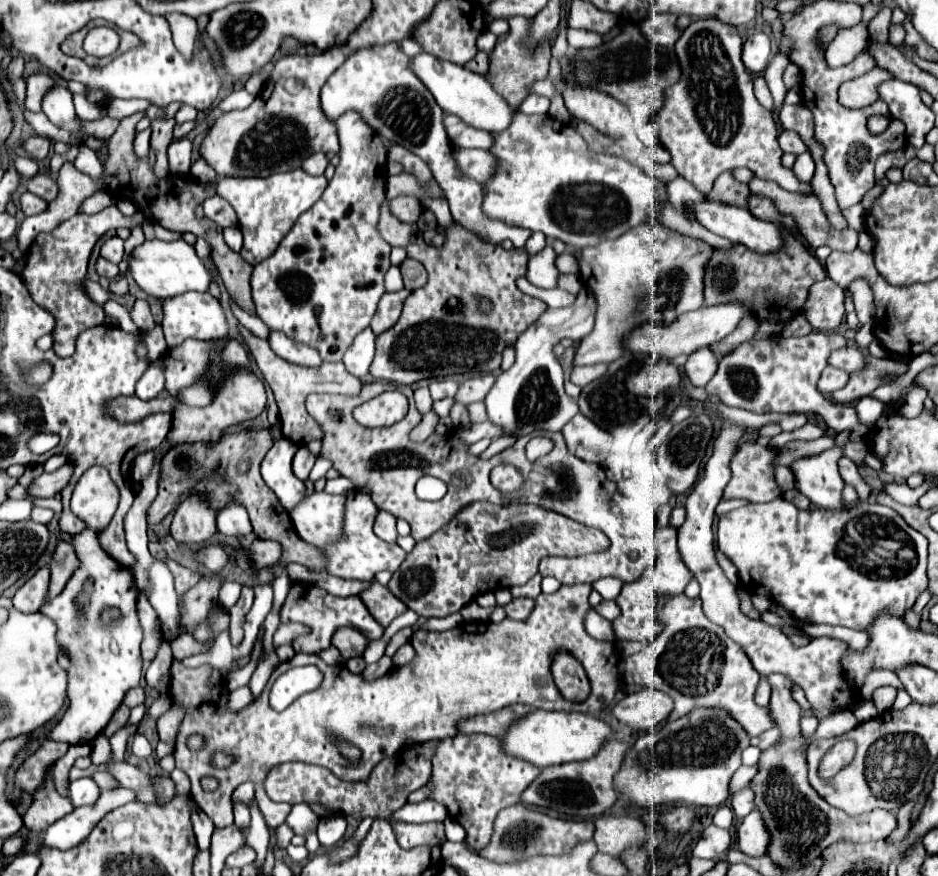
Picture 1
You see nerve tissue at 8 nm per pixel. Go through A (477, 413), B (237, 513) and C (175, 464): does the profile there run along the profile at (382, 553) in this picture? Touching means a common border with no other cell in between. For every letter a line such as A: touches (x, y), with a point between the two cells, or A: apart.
A: apart
B: apart
C: touches (321, 557)

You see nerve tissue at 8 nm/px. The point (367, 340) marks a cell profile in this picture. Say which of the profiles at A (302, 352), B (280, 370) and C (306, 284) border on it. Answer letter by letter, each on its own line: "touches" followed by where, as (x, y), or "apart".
A: apart
B: touches (350, 372)
C: touches (352, 342)

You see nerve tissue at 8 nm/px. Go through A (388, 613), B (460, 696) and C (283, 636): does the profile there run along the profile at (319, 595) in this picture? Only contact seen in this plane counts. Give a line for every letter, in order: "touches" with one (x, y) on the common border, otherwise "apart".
A: touches (370, 612)
B: touches (307, 652)
C: touches (298, 633)

